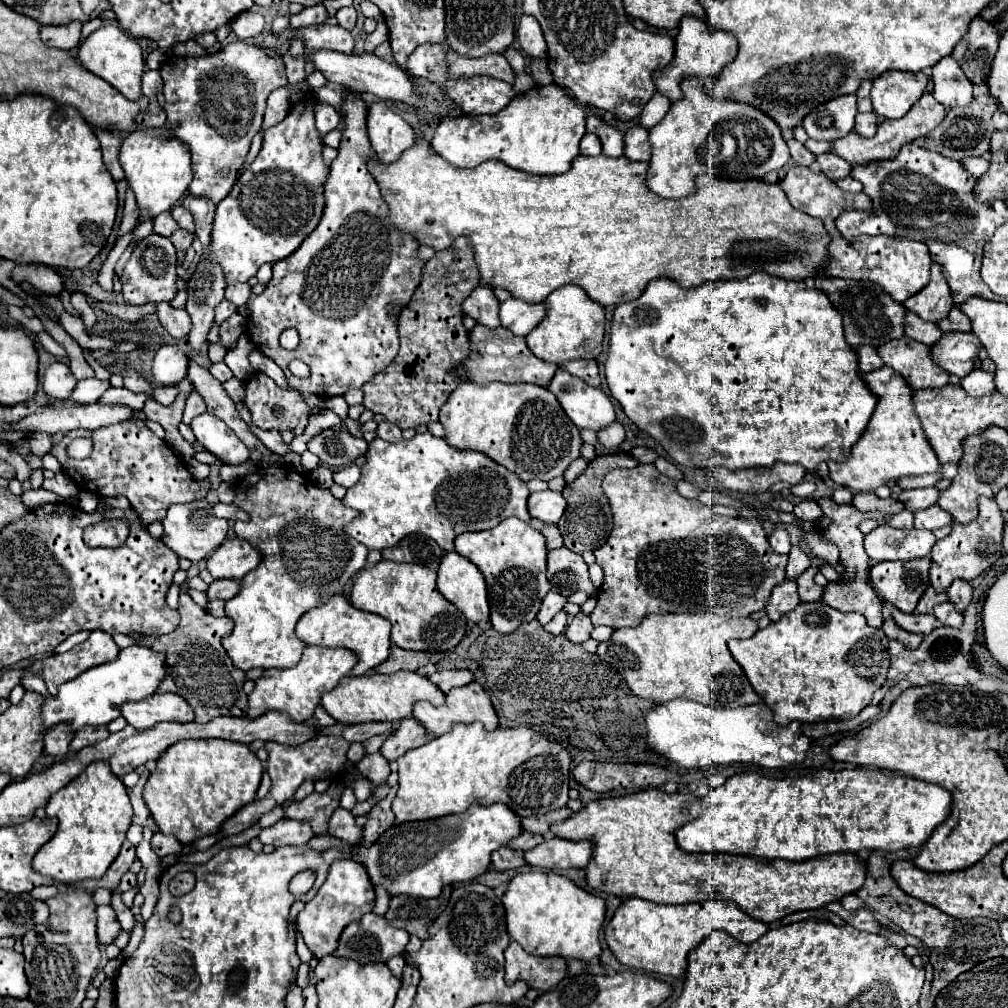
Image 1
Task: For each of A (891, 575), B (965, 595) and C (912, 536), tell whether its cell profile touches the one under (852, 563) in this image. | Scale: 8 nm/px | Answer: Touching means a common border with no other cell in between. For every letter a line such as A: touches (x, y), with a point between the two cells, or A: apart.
A: touches (879, 595)
B: apart
C: touches (865, 550)

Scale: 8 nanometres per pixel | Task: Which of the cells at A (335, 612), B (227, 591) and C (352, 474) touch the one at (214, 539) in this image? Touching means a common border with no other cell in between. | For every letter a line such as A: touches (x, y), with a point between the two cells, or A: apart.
A: apart
B: apart
C: apart

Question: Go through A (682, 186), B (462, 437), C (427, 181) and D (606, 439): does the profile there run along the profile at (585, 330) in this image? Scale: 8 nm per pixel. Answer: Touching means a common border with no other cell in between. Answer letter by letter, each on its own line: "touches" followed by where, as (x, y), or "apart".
A: apart
B: apart
C: touches (581, 288)
D: apart

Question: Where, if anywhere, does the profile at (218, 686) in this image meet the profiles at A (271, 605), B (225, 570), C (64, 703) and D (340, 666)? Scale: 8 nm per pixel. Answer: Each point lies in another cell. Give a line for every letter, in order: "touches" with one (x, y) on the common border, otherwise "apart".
A: touches (225, 649)
B: apart
C: touches (164, 665)
D: touches (247, 705)

